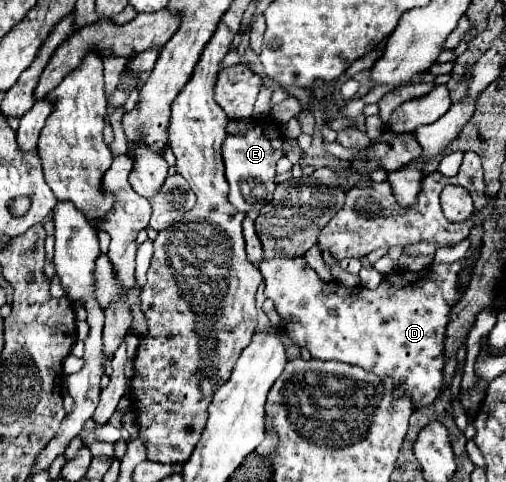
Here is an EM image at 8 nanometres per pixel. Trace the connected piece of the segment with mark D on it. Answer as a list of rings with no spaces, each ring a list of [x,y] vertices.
[[[468,250],[466,256],[452,264],[430,264],[420,272],[390,272],[380,282],[380,288],[368,290],[358,288],[350,294],[336,292],[340,286],[336,282],[320,282],[320,276],[306,264],[304,258],[274,258],[260,262],[260,272],[266,282],[264,294],[274,302],[278,314],[298,314],[300,322],[290,322],[286,326],[286,336],[290,336],[298,346],[308,348],[316,360],[340,360],[346,364],[360,366],[378,376],[388,376],[394,382],[394,396],[408,396],[414,408],[432,404],[440,392],[444,392],[444,338],[446,326],[450,322],[450,310],[462,298],[460,272],[468,268],[470,260],[476,262],[478,252]]]

